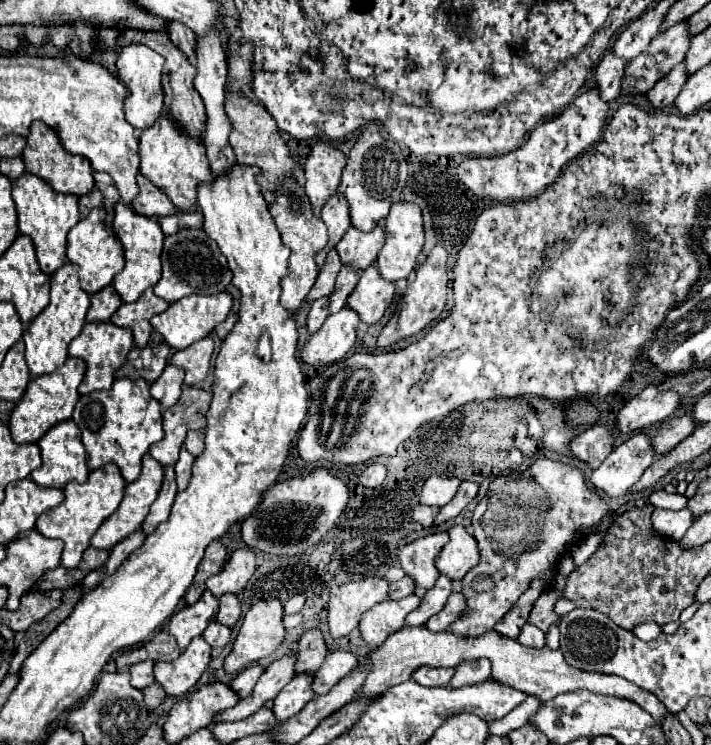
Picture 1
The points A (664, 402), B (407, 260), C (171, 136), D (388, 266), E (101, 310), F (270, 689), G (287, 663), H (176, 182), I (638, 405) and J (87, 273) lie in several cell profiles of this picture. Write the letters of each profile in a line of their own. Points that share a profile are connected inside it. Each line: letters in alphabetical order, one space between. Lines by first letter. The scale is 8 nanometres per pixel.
A I
B D
C H
E
F G
J

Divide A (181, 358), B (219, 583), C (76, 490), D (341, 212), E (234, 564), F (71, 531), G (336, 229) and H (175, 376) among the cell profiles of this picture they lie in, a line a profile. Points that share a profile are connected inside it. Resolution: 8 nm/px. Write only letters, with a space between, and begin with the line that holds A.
A
B E
C F
D G
H

